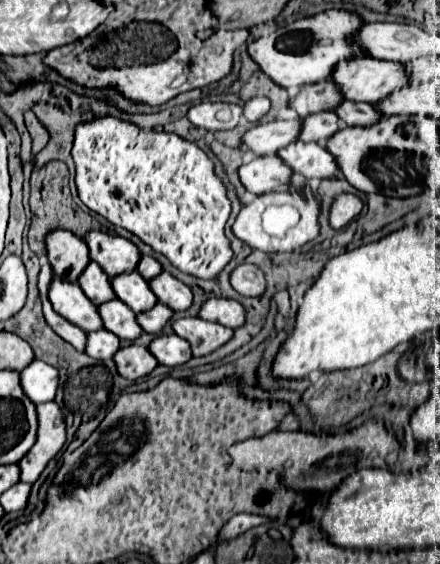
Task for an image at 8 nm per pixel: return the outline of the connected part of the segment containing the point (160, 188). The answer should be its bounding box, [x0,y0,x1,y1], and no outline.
[72,118,234,280]

